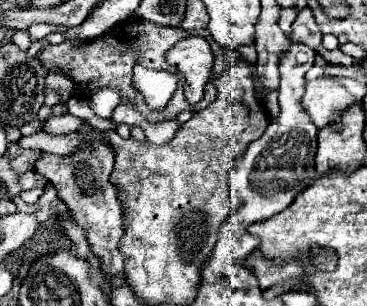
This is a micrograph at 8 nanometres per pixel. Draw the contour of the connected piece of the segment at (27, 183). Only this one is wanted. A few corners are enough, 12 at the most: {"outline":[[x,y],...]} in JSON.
{"outline":[[34,171],[20,175],[20,187],[46,187],[48,181]]}

